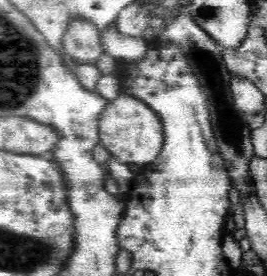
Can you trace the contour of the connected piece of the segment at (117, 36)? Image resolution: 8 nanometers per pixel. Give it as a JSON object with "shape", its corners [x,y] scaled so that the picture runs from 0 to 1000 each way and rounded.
{"shape":[[[416,72],[416,87],[371,120],[371,174],[390,196],[431,210],[468,210],[483,225],[506,225],[528,210],[528,196],[543,188],[543,159],[551,145],[532,130],[491,130],[461,123],[442,105],[431,72]]]}

